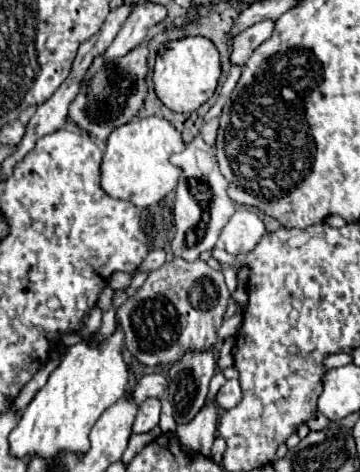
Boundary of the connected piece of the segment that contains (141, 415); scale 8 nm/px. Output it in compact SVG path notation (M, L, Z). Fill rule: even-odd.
M159 400L141 402L137 418L133 422L133 434L151 432L159 424L159 412L161 412L161 402Z

